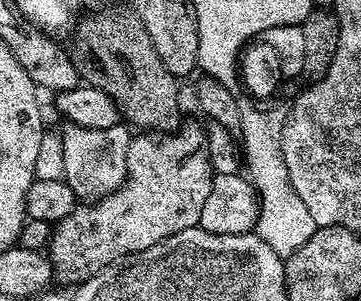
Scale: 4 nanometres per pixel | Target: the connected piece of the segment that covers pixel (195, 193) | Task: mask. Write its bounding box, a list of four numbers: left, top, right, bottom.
[46,124,214,284]

